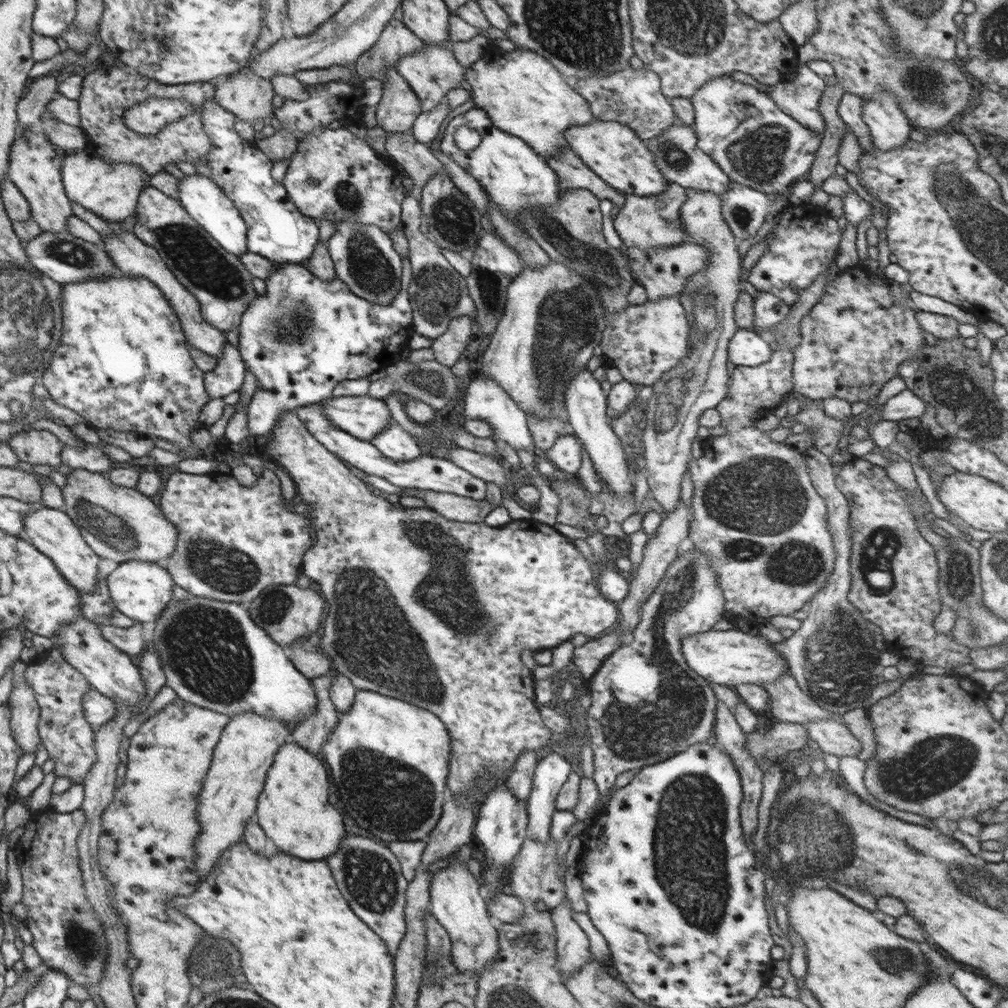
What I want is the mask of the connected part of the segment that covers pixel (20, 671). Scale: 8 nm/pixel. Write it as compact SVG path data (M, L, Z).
M20 659L13 663L12 692L8 696L8 706L12 713L13 736L21 745L22 752L32 754L41 743L38 732L40 710L32 686L26 682L25 672L28 667L29 664Z

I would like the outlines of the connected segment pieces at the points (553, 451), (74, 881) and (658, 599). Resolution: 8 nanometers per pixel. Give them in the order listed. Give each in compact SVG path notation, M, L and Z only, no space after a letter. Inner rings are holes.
M569 434L560 436L556 443L543 454L558 469L559 473L578 474L582 466L582 448L577 438Z
M49 804L31 813L16 844L16 852L22 862L19 866L23 881L20 901L29 906L29 918L24 924L32 934L32 946L42 960L42 968L54 968L73 984L96 989L109 962L109 938L101 916L84 893L78 840L85 824L86 814L81 808L61 813Z
M696 548L680 554L646 600L631 643L618 647L606 657L589 679L589 694L592 697L586 712L586 724L593 752L593 779L600 797L610 793L616 776L662 762L692 744L705 742L714 730L716 696L710 683L690 668L682 653L682 640L686 636L710 630L725 616L726 600L722 588L717 586L717 575L709 562L710 558Z

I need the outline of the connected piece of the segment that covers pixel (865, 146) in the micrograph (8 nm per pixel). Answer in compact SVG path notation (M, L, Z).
M845 93L841 102L838 104L838 115L842 120L850 126L852 134L858 137L858 142L863 152L872 150L873 139L868 128L868 125L862 118L863 101L854 94Z

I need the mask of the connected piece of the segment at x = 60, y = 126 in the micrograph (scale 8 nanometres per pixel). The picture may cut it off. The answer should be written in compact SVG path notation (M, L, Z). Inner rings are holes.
M43 116L41 119L49 140L58 146L59 151L63 154L84 152L89 136L81 127L64 124L50 116Z

